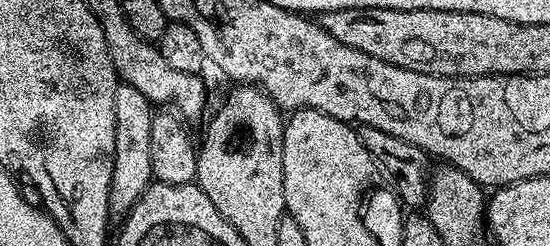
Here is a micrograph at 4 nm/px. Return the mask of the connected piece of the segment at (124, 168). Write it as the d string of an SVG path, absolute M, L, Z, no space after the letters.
M122 82L113 94L113 114L115 115L115 157L113 158L113 178L109 190L109 213L122 218L131 211L141 198L141 194L153 183L153 153L149 151L149 126L153 115L153 105L141 90Z

